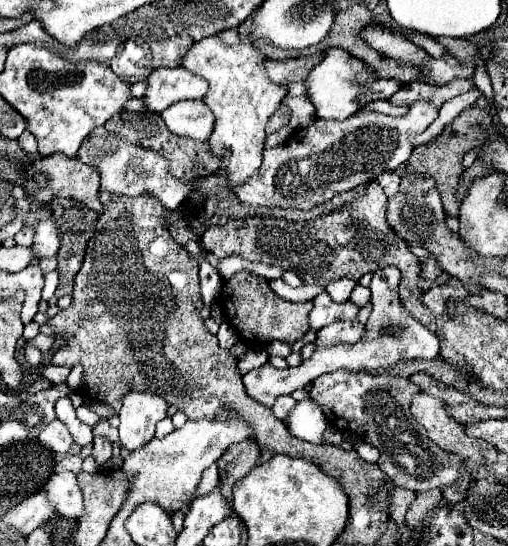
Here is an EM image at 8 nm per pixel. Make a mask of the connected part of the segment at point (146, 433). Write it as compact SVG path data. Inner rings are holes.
M129 392L119 410L119 440L127 450L143 448L153 436L159 420L167 418L169 404L151 392Z

